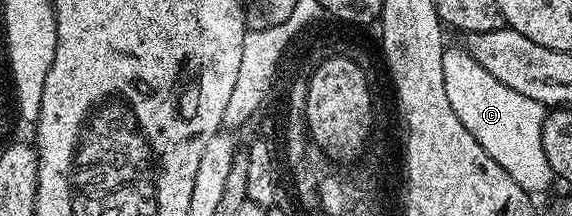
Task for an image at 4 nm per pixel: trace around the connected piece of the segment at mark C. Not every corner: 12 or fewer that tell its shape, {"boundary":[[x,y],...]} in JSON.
{"boundary":[[463,47],[442,78],[462,126],[529,194],[553,183],[545,105]]}

